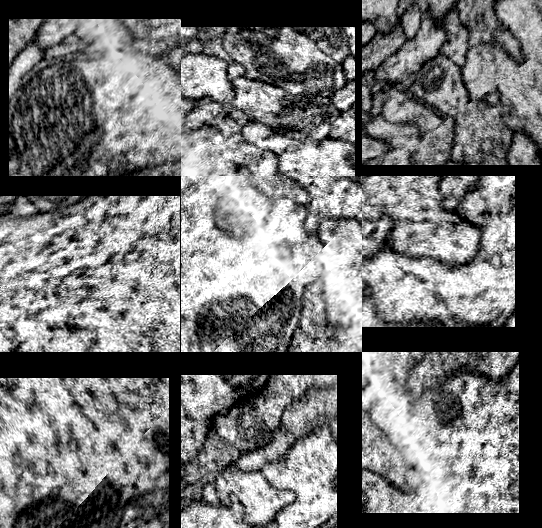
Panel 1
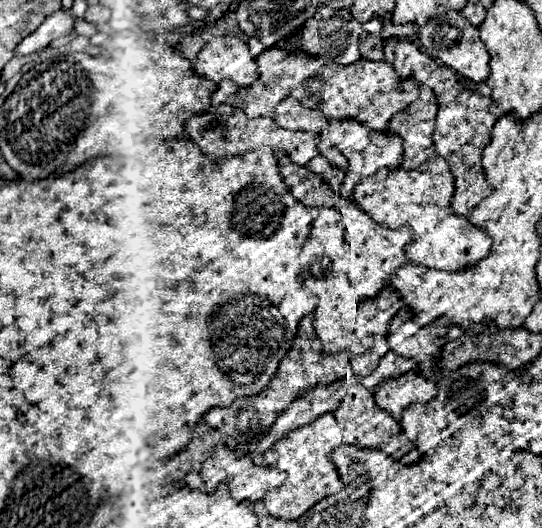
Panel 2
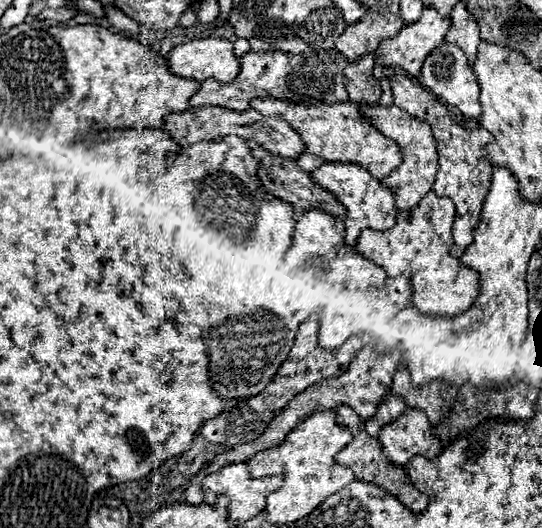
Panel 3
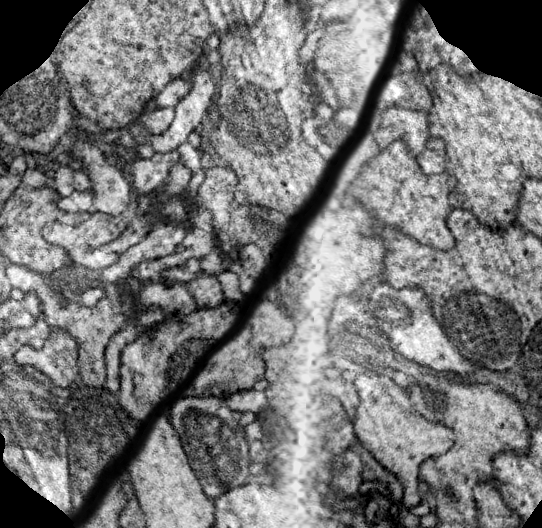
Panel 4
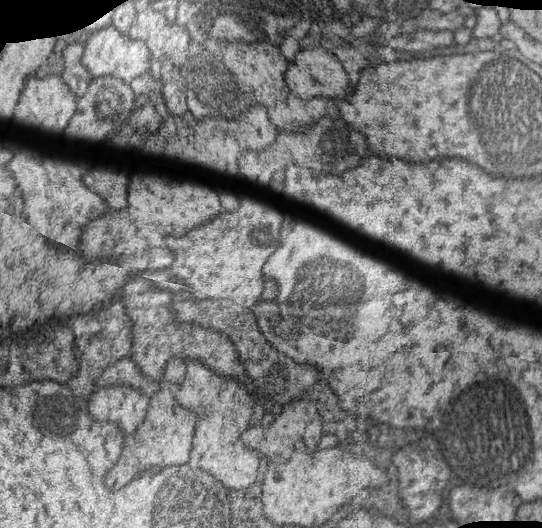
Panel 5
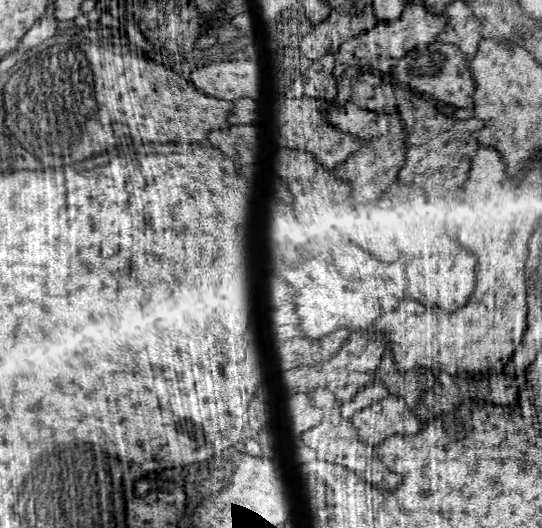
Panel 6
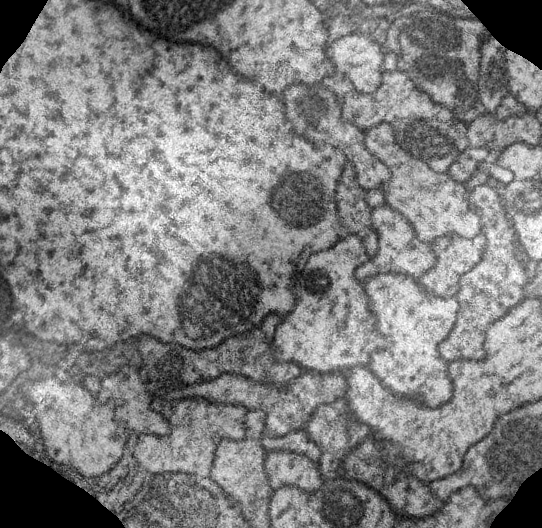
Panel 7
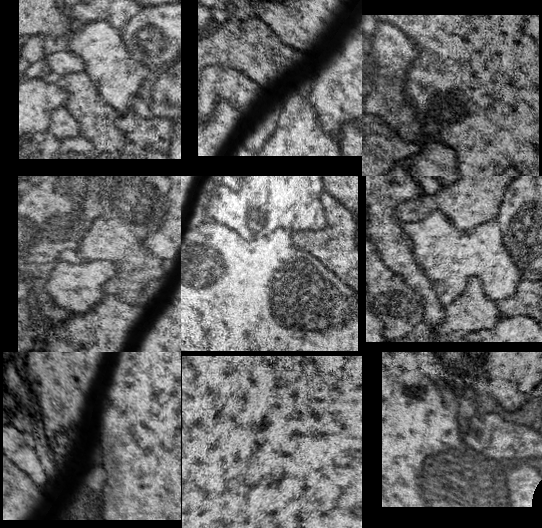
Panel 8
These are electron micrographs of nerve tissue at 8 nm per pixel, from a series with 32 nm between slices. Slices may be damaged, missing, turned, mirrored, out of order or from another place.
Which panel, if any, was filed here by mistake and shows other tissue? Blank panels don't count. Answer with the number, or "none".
4

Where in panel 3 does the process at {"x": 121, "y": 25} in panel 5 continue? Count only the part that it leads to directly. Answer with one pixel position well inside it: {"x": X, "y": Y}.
{"x": 412, "y": 3}

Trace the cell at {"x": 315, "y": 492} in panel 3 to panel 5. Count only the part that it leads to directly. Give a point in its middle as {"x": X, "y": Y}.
{"x": 222, "y": 412}

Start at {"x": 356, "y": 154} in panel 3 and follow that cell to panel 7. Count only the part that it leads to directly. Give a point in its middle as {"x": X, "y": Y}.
{"x": 436, "y": 205}

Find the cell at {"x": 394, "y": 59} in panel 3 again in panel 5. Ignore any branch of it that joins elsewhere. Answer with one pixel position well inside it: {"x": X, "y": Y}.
{"x": 103, "y": 52}

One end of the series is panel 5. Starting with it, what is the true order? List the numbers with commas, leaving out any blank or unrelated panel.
5, 7, 2, 8, 1, 6, 3

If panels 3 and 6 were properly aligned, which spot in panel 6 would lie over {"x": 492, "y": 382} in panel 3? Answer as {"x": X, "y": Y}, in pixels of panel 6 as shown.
{"x": 469, "y": 376}

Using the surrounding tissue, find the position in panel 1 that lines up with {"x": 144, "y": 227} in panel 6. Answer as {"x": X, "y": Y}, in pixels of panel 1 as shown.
{"x": 105, "y": 261}

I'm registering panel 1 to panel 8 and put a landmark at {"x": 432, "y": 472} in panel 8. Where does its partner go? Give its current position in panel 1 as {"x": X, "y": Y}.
{"x": 59, "y": 508}

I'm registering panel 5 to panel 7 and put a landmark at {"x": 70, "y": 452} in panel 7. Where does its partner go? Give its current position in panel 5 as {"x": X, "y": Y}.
{"x": 303, "y": 515}

